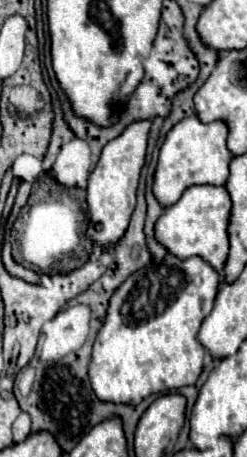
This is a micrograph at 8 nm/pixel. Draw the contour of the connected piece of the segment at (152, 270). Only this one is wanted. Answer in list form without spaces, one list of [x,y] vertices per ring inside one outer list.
[[[166,254],[160,262],[150,262],[140,272],[128,276],[128,280],[114,292],[104,326],[98,332],[92,350],[92,364],[88,368],[92,376],[92,388],[100,400],[138,404],[150,394],[174,390],[194,384],[202,374],[206,348],[198,342],[198,330],[214,306],[214,298],[220,286],[220,274],[200,256],[182,260],[174,254]]]

